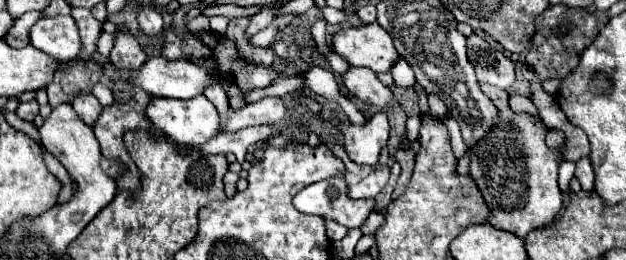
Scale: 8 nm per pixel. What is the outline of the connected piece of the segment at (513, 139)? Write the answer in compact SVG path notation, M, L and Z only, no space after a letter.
M482 84L482 90L498 106L500 118L490 134L472 148L470 176L492 210L492 218L488 222L498 230L526 238L528 232L550 224L562 206L562 192L558 188L558 164L562 162L562 148L550 150L546 146L546 126L538 118L514 114L510 110L506 90L490 84Z

